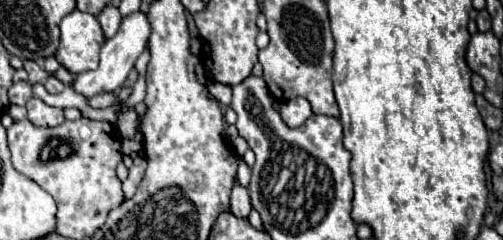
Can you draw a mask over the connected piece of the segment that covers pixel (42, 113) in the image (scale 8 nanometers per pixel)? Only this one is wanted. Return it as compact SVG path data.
M33 96L27 102L27 118L35 126L59 126L61 122L65 122L61 108L51 108L43 100L39 100L37 96Z

